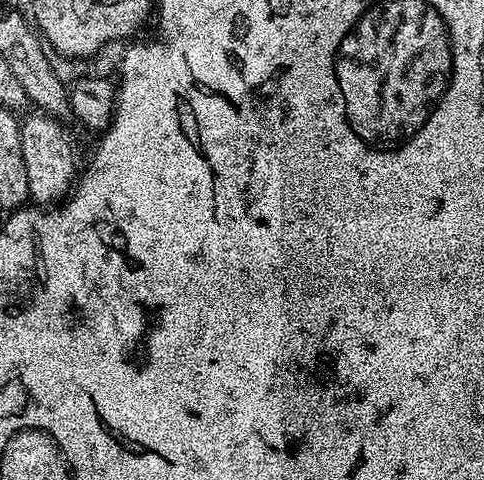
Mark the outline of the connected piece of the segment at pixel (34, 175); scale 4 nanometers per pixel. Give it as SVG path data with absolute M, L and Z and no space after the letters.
M32 111L28 118L20 121L22 159L26 159L30 198L40 207L52 207L63 202L72 192L78 176L78 164L72 158L72 145L64 128L60 121L43 111Z

